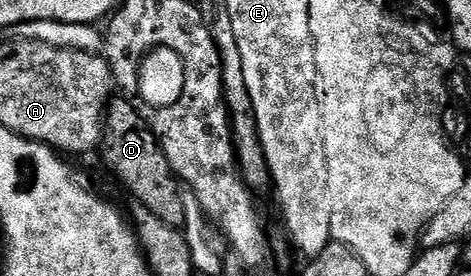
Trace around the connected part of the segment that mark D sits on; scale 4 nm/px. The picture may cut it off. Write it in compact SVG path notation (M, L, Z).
M114 99L106 111L105 134L102 138L101 153L108 168L131 192L131 198L150 209L159 220L166 221L172 227L182 229L186 222L186 213L181 196L182 187L170 162L166 158L164 147L158 144L148 119L142 117L128 99Z

